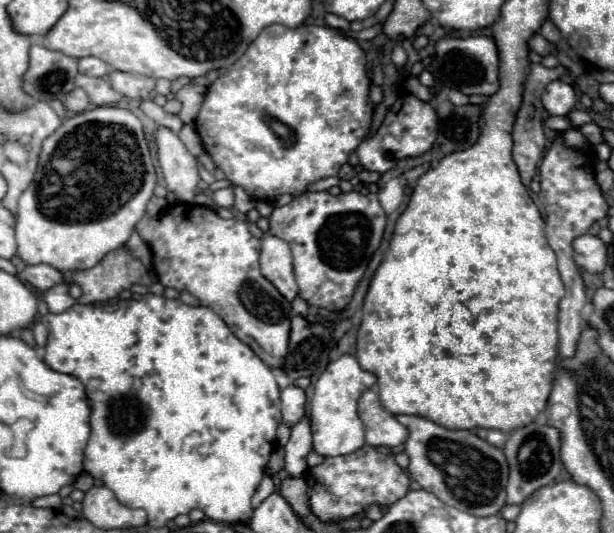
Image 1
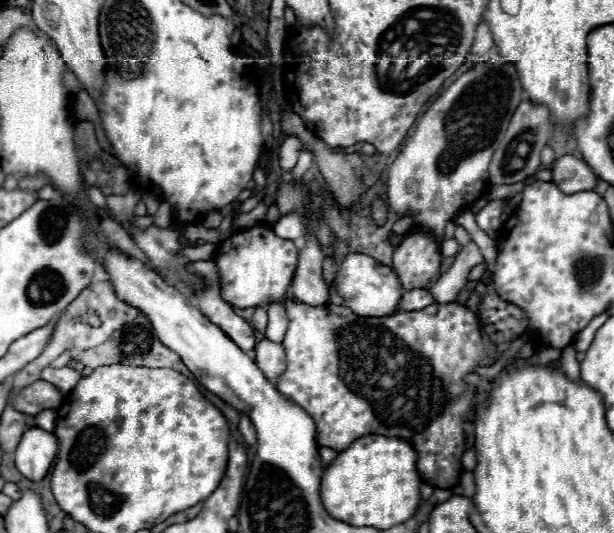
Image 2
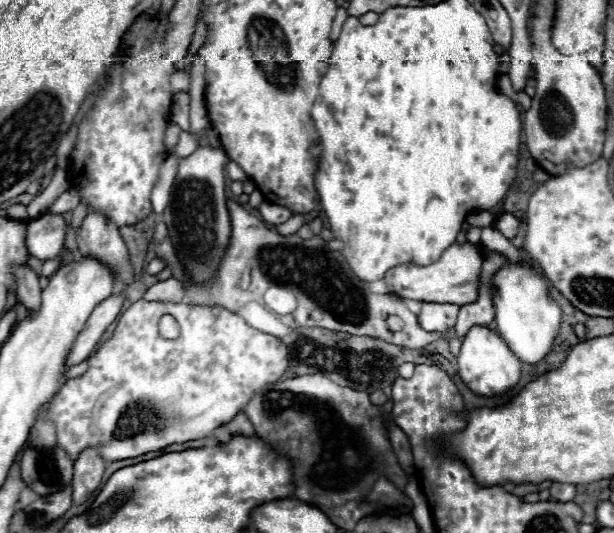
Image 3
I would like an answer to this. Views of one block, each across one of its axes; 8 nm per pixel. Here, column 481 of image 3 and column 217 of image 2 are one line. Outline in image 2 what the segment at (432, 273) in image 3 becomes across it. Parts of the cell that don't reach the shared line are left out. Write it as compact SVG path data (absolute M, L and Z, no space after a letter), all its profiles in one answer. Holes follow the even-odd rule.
M264 226L234 232L230 238L218 244L214 256L220 274L222 300L236 308L254 308L260 304L272 304L284 300L292 284L296 258L298 258L298 248L294 246L294 242L278 238L272 230Z

